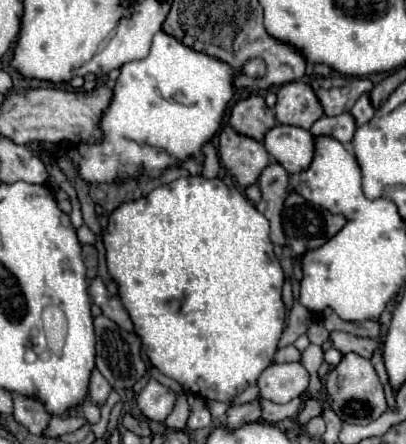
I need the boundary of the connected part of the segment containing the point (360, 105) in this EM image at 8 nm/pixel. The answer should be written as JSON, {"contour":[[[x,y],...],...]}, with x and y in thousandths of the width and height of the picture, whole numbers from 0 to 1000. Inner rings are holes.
{"contour":[[[894,212],[894,216],[874,230],[874,239],[869,239],[865,257],[869,257],[869,266],[879,270],[879,284],[889,284],[889,279],[899,279],[904,270],[914,270],[914,266],[919,266],[924,243],[919,243],[919,234],[914,234],[909,212]]]}

